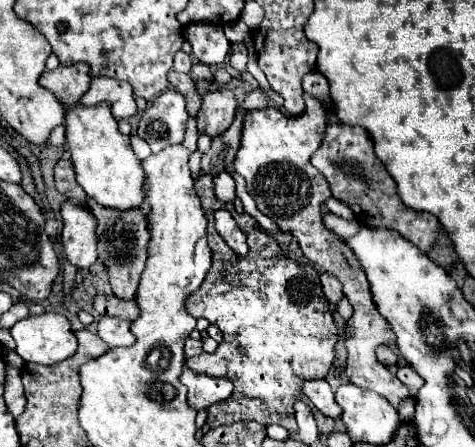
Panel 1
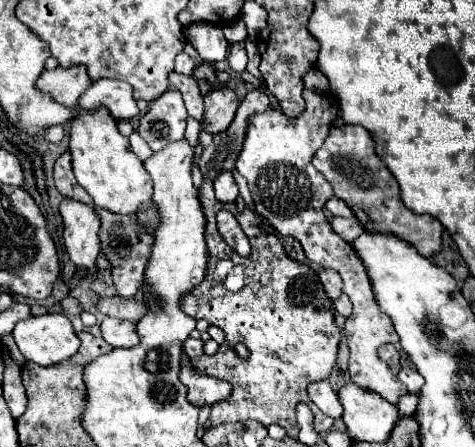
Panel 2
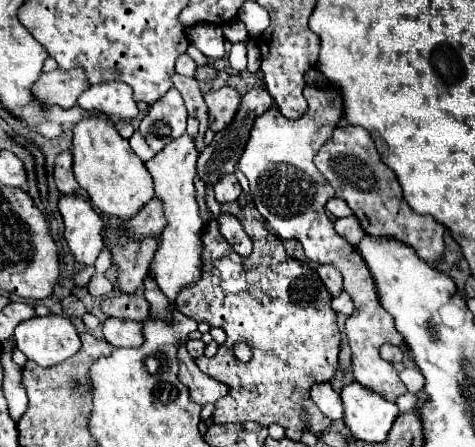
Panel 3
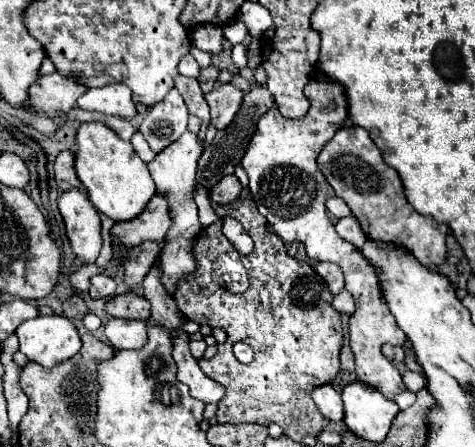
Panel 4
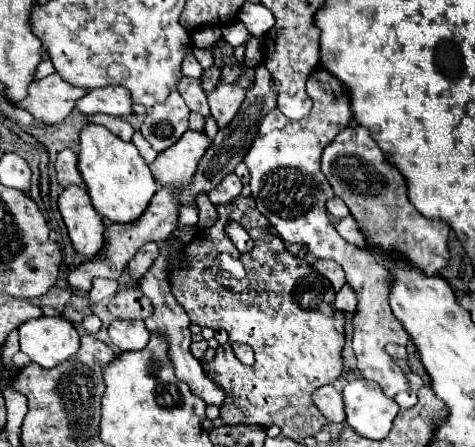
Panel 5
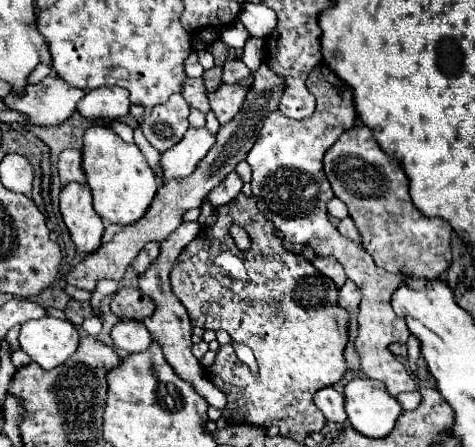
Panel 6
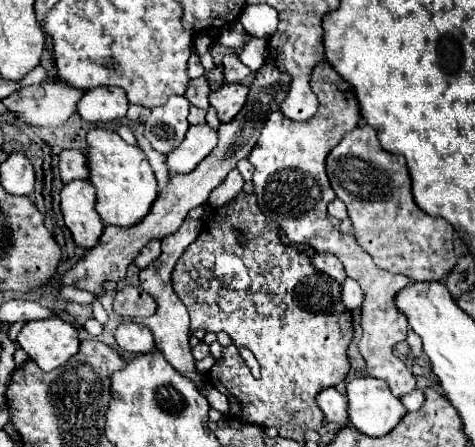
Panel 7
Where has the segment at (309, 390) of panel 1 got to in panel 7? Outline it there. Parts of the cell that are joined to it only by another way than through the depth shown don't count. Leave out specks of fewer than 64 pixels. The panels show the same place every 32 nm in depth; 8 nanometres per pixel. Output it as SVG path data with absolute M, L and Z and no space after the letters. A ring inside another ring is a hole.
M324 388L318 392L316 396L316 404L320 406L320 410L324 412L328 422L336 422L336 424L346 424L348 414L346 414L346 396L340 394L336 388Z

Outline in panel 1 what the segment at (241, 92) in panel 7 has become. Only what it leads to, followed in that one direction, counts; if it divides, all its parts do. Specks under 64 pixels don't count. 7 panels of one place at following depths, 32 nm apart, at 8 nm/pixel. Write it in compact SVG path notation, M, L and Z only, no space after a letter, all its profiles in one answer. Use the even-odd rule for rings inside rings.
M222 88L204 94L200 112L196 114L198 134L206 134L210 138L224 134L234 120L234 112L236 112L236 98L232 90Z

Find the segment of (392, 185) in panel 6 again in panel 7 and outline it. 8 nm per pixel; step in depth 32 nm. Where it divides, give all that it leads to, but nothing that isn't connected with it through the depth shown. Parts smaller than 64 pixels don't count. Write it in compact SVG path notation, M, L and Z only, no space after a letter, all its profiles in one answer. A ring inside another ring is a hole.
M360 124L352 132L344 134L340 144L336 144L336 148L332 148L332 152L326 158L326 172L330 178L332 190L348 208L348 216L354 224L358 244L372 256L378 268L406 274L412 280L442 280L454 268L456 264L454 250L452 250L454 228L444 218L432 218L414 204L414 198L410 192L410 176L408 176L404 158L392 156L386 150L382 150L376 138L376 132L370 126Z

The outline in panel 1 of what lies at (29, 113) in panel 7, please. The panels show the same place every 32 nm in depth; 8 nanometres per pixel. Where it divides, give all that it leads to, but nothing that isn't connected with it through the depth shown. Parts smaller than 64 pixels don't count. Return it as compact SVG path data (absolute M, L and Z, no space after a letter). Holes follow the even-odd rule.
M84 62L70 64L70 66L58 66L52 72L44 72L40 76L40 84L54 92L54 96L66 104L78 102L84 92L90 88L90 68Z

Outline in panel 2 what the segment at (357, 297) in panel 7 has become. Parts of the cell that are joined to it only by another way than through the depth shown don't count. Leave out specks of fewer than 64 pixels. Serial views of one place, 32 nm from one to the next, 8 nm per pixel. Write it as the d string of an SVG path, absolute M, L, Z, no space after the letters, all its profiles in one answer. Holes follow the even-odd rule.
M342 294L342 296L334 302L334 310L336 310L338 314L342 314L344 318L348 318L348 316L352 314L352 302L348 300L346 294Z

